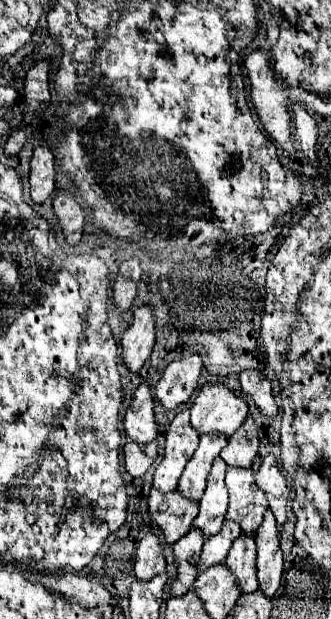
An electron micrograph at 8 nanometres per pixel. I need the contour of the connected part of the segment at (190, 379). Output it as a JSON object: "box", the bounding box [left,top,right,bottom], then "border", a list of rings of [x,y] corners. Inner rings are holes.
{"box":[155,353,203,409],"border":[[[193,353],[181,361],[173,361],[163,371],[155,387],[155,395],[165,409],[175,409],[181,403],[187,403],[197,389],[197,379],[203,369],[203,359],[199,353]]]}

